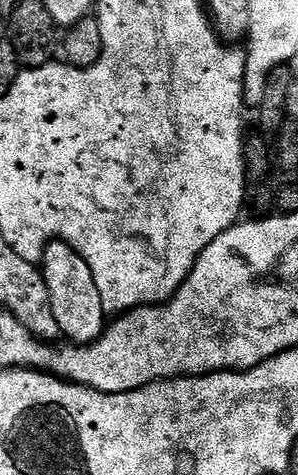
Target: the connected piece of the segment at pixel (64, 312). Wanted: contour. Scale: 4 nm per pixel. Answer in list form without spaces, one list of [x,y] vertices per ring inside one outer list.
[[[55,240],[47,245],[40,269],[48,284],[58,334],[66,337],[63,339],[67,343],[76,346],[95,342],[108,325],[108,315],[100,300],[100,288],[96,288],[96,280],[92,280],[92,268],[88,268],[86,261],[70,245]]]

